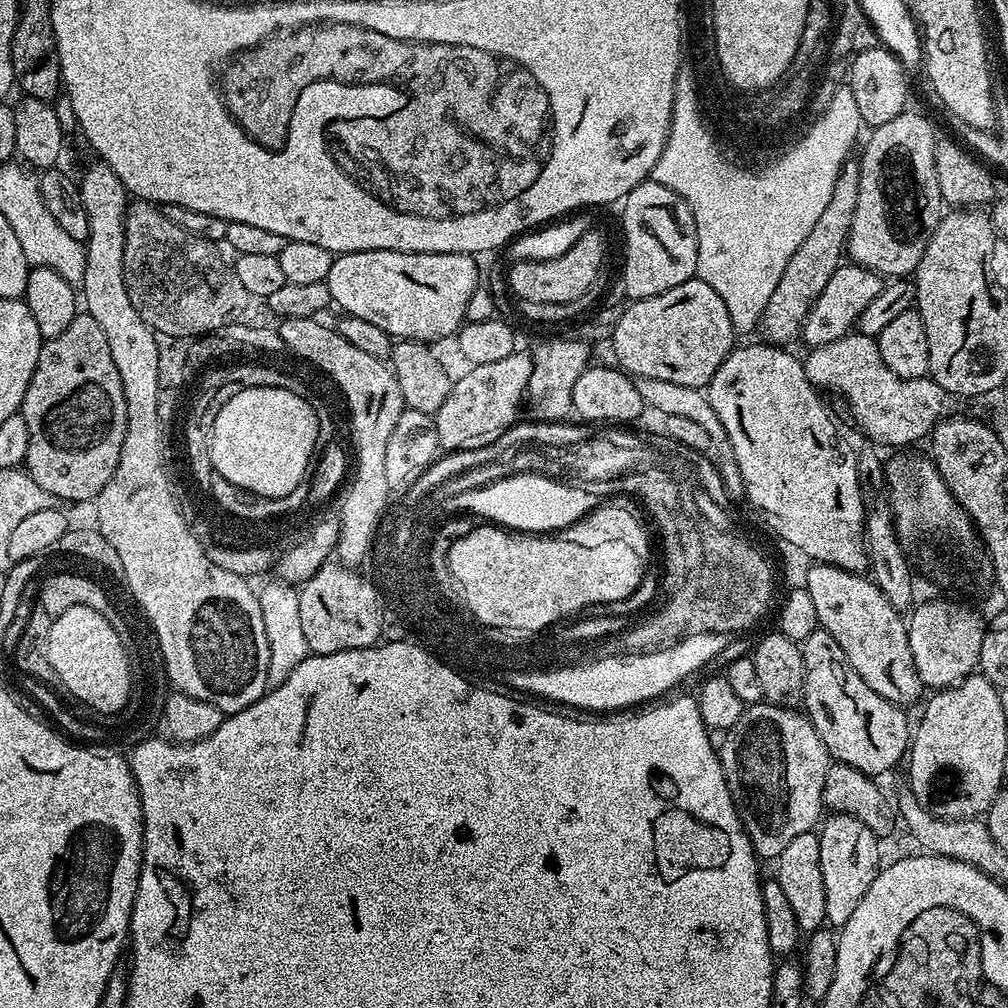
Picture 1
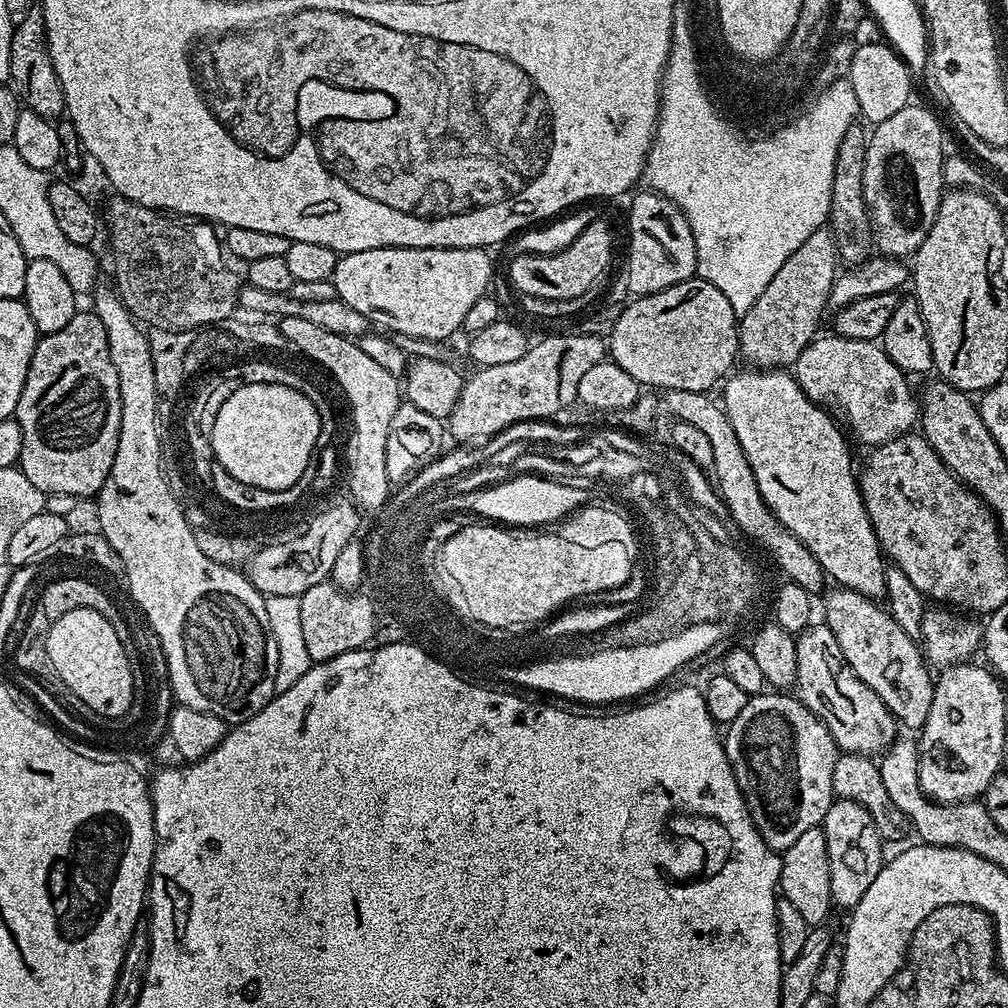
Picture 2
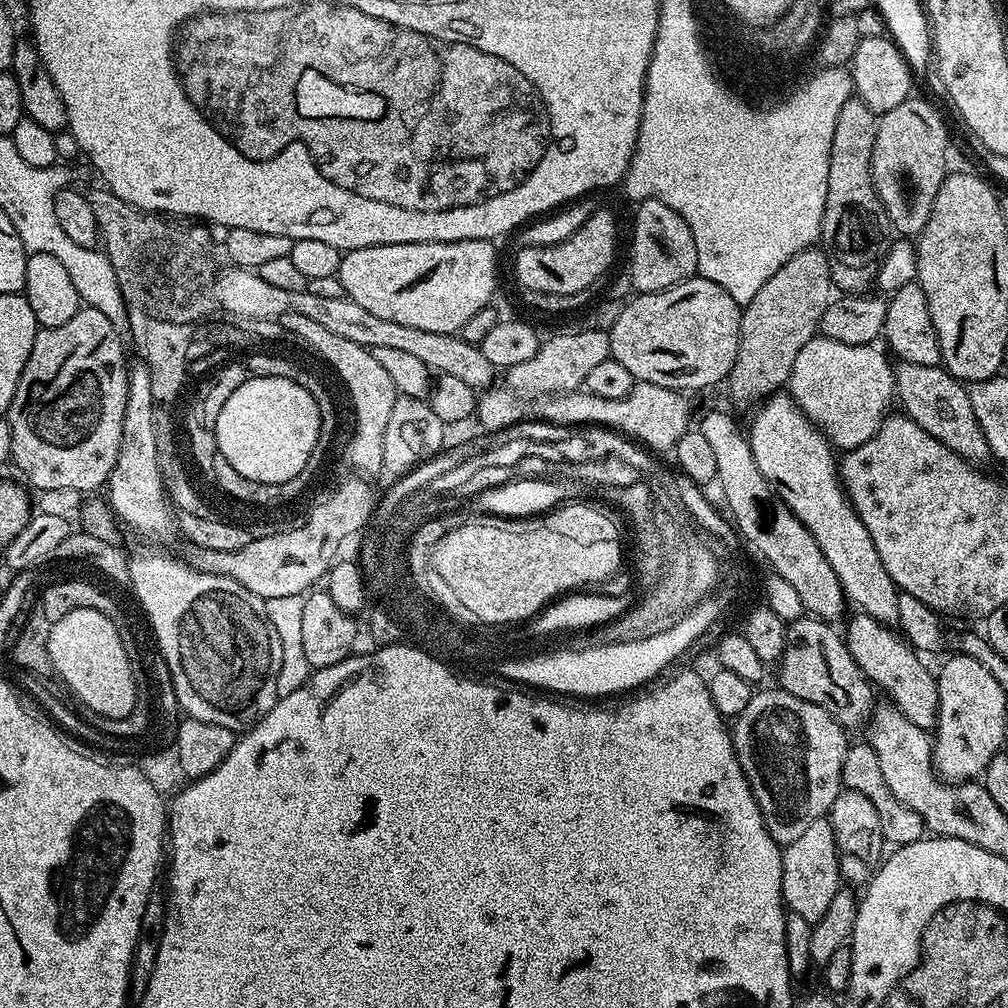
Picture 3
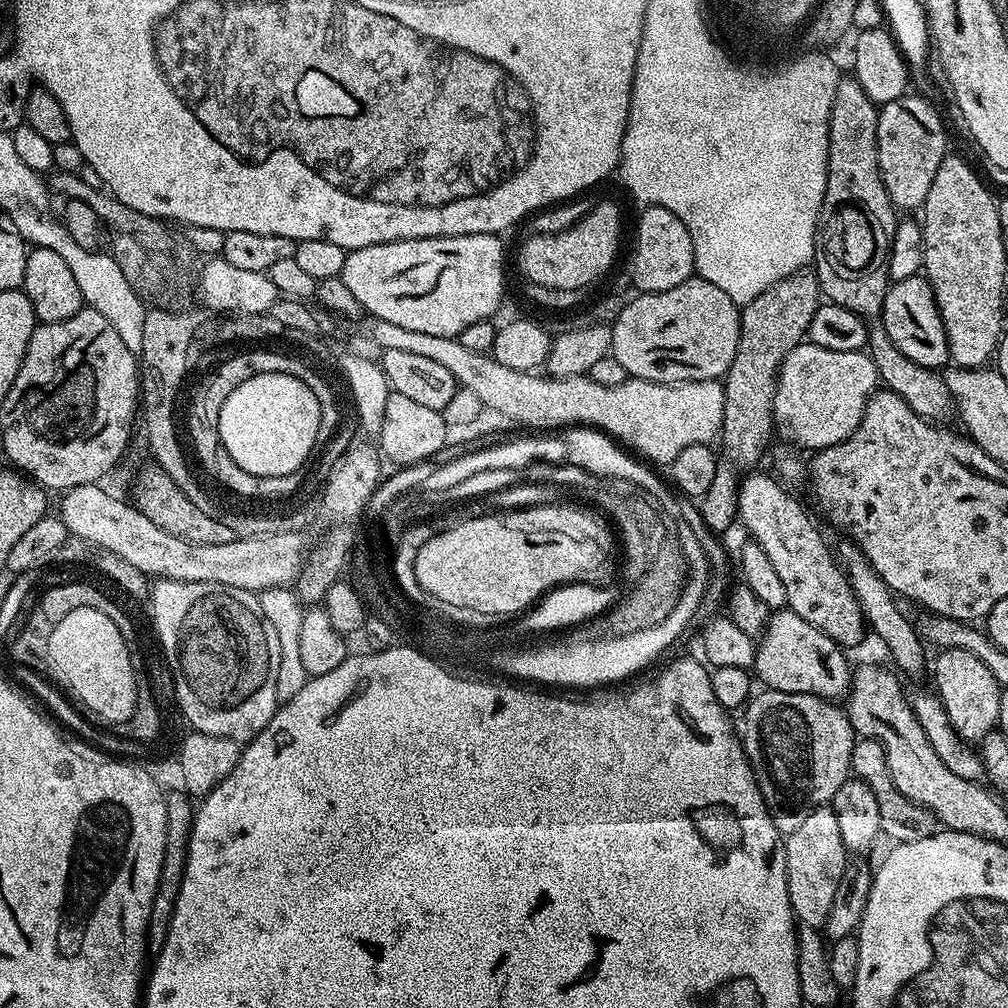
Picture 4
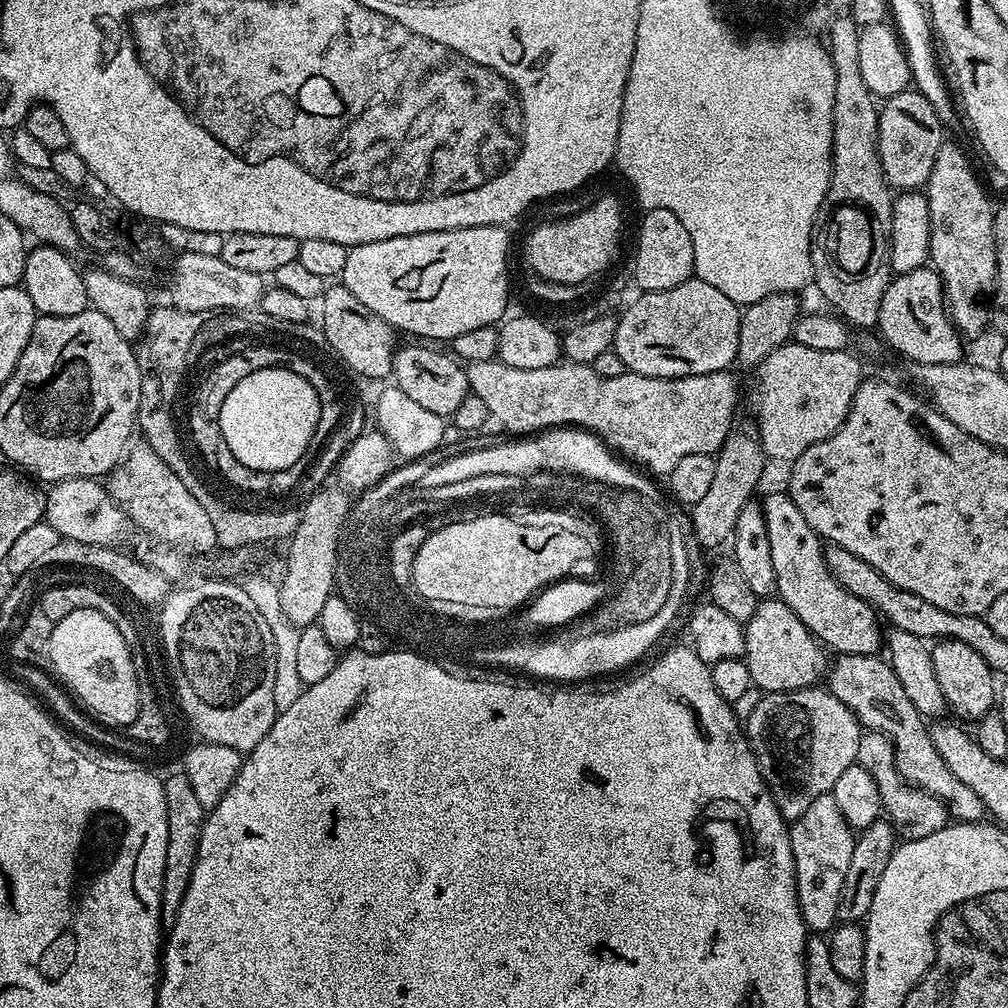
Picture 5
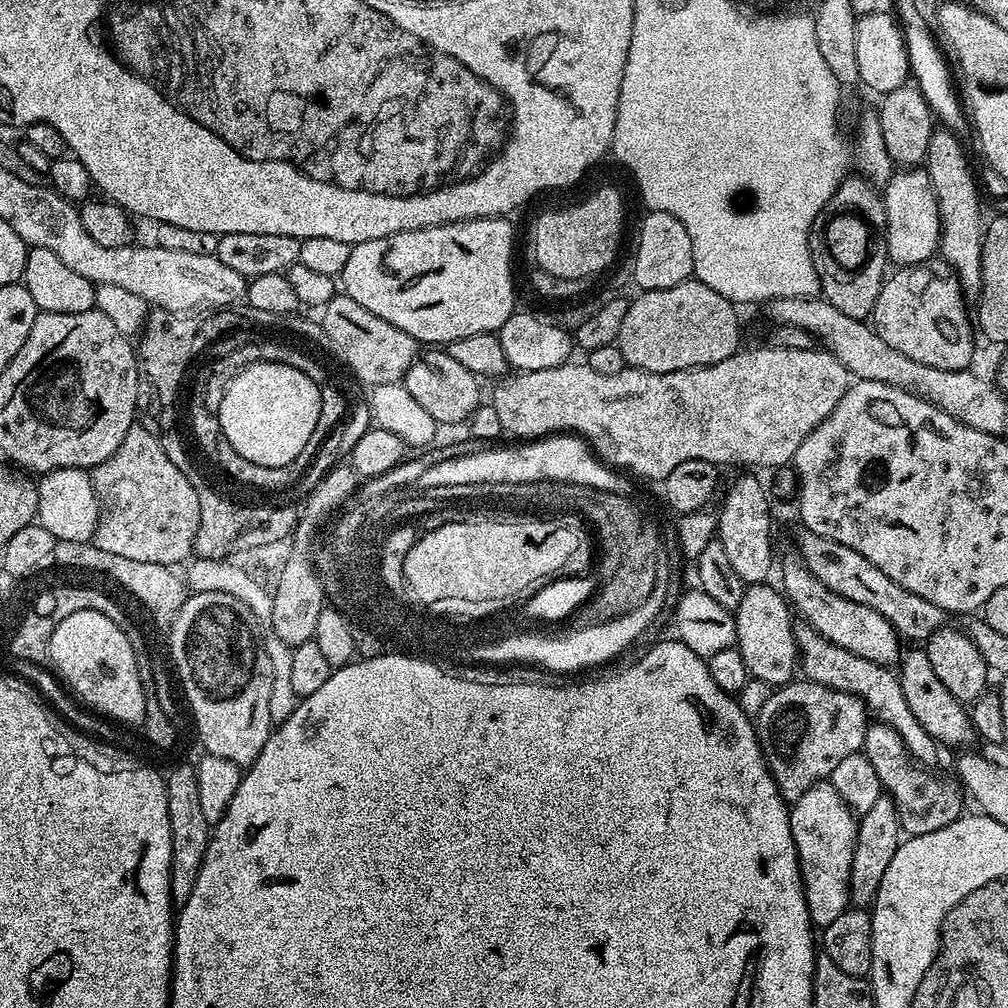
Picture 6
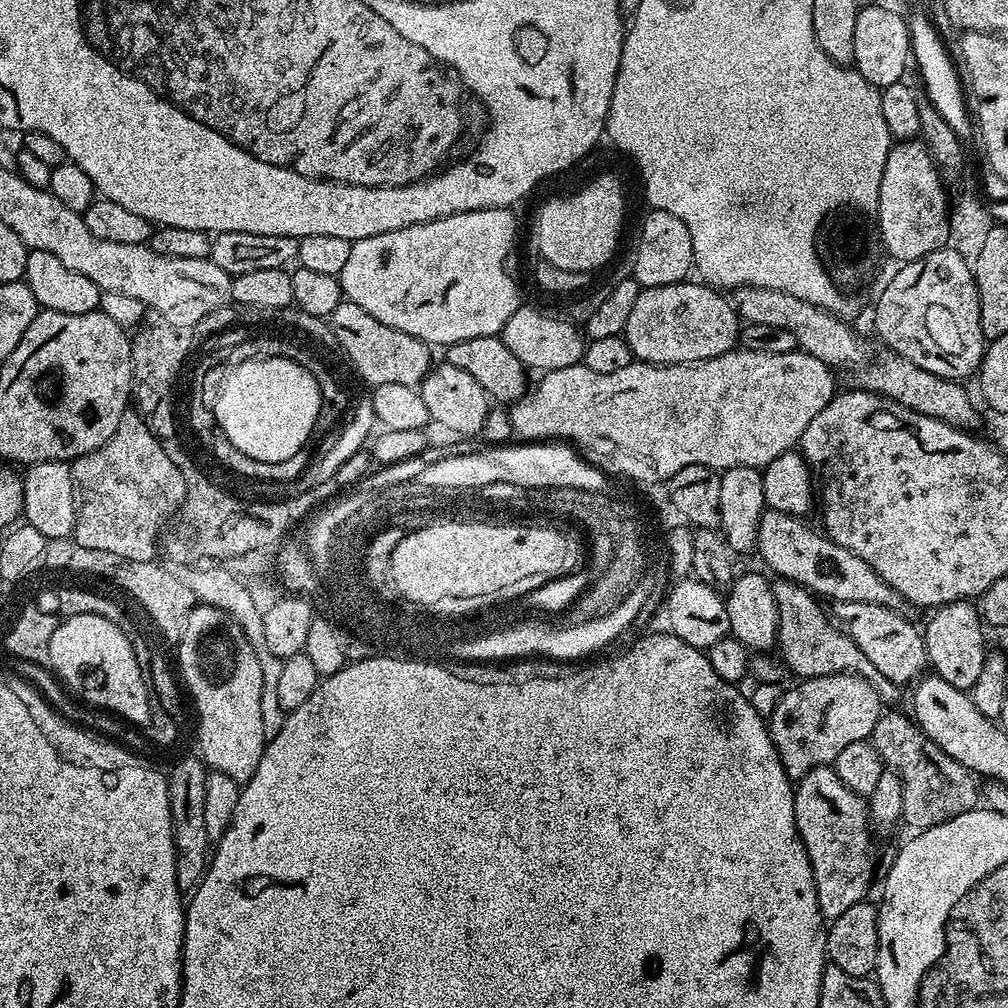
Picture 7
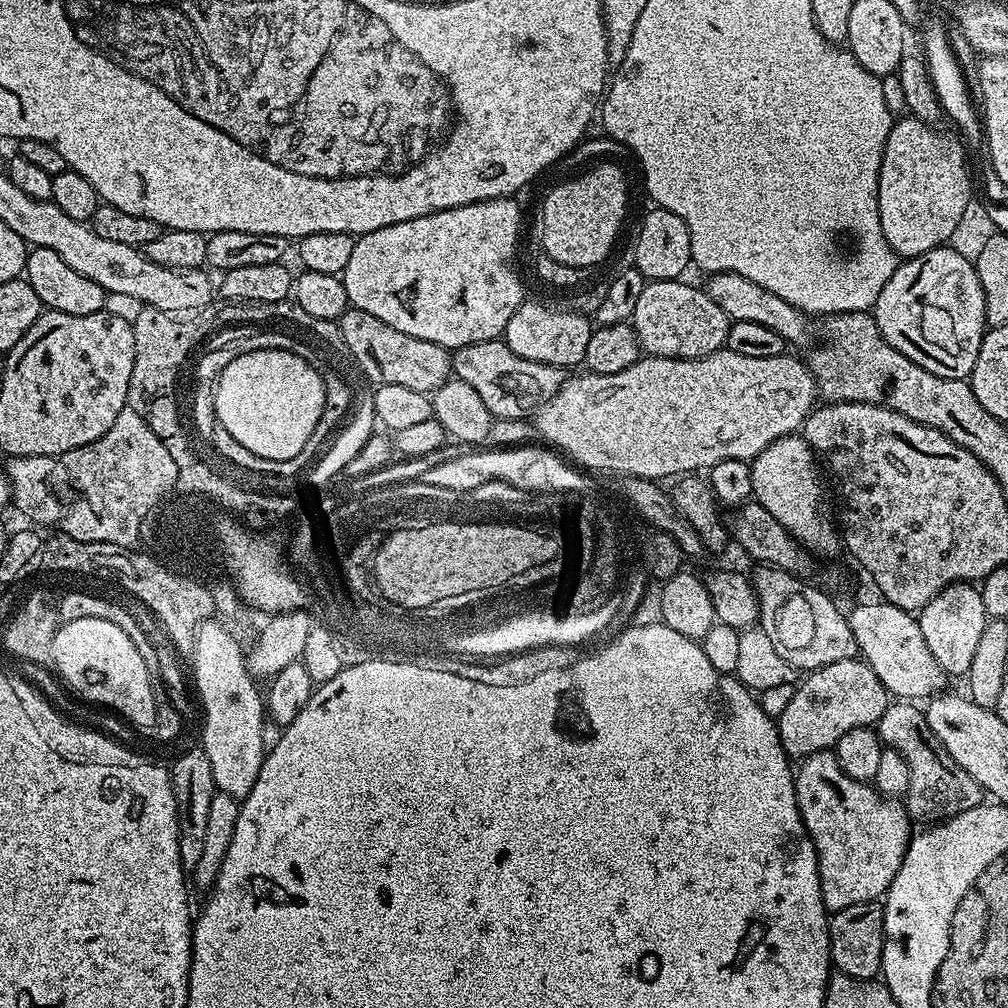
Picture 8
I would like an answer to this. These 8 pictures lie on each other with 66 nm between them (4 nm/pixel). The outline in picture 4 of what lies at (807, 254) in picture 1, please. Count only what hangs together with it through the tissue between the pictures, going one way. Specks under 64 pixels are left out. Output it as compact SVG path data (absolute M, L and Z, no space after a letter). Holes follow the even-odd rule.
M801 270L795 272L793 276L787 276L782 278L782 282L778 282L774 286L770 286L766 290L762 290L762 294L758 294L758 298L754 298L750 303L743 305L740 313L740 337L738 338L738 350L734 354L734 362L730 362L727 372L722 377L722 383L724 385L724 425L720 427L720 436L722 441L724 440L724 452L719 453L716 461L716 469L714 470L714 482L710 482L710 490L706 490L706 494L699 497L698 509L699 514L704 521L704 524L708 530L713 533L721 534L733 523L734 525L738 520L738 494L740 493L740 482L742 474L747 473L749 470L755 469L756 464L764 456L764 451L768 448L768 439L771 438L772 432L774 436L774 421L772 419L772 399L776 393L776 377L780 374L780 367L782 362L786 358L786 354L790 354L790 350L794 350L794 346L798 346L808 335L808 327L810 326L810 318L814 318L816 309L820 307L822 303L822 293L820 291L820 284L815 278L815 275L811 271Z

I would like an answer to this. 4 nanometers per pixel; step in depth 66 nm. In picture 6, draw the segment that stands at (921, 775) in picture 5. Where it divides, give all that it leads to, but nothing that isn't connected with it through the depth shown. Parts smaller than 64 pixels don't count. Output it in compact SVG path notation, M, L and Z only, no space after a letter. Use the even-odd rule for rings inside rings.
M797 623L795 630L798 668L803 679L813 680L815 684L857 696L864 701L864 707L879 723L898 730L917 765L932 766L936 760L938 741L930 734L926 734L918 718L914 718L910 705L906 703L906 694L902 694L900 677L891 667L875 664L866 658L858 658L858 654L850 654L850 650L842 650L842 646L834 646L834 642L822 638L818 630L814 630L806 623Z

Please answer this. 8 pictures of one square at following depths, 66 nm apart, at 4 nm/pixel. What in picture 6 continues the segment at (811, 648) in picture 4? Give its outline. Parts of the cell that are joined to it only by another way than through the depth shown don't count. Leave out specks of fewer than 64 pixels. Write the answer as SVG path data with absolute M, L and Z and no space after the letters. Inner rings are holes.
M771 583L749 584L744 589L742 602L734 609L736 618L736 643L753 681L761 680L771 686L783 686L798 672L796 630L793 611L781 589L771 588Z

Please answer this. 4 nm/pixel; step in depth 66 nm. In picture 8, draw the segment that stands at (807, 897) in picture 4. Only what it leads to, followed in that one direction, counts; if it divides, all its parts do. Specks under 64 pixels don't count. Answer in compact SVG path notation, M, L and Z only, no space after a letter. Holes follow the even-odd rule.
M835 751L815 752L803 757L799 764L794 772L796 801L808 837L816 847L824 907L833 913L846 910L846 906L879 901L891 889L894 874L898 874L914 835L914 824L907 807L899 799L881 796L871 783L850 779L838 766Z

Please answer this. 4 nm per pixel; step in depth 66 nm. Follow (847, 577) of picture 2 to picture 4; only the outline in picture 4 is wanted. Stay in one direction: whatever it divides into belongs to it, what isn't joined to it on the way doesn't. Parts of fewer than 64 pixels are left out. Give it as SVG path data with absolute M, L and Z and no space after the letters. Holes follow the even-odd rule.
M845 542L840 548L840 556L838 552L838 560L844 570L844 575L848 577L852 593L858 598L860 608L864 611L864 619L876 631L876 636L882 643L888 647L888 652L892 655L891 663L905 677L916 676L924 668L924 651L925 645L920 639L920 633L916 630L916 625L910 619L904 617L904 612L899 608L897 597L886 586L886 582L882 582L882 578L874 570L874 566L863 554L859 548L851 542Z

